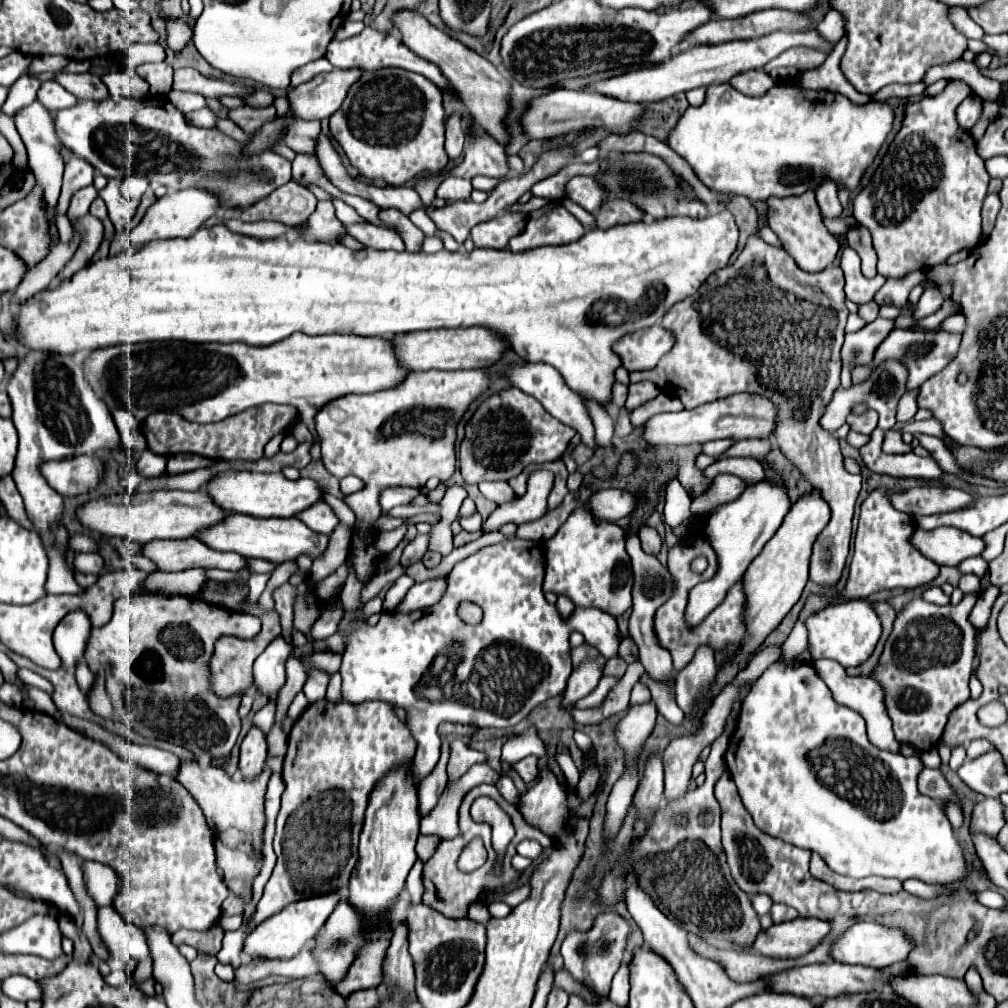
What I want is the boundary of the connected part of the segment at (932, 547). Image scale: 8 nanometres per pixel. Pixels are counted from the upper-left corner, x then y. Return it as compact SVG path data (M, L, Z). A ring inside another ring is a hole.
M941 527L941 529L915 529L913 531L913 545L925 553L937 565L951 565L955 567L967 557L981 555L983 541L969 533L961 533L961 529Z

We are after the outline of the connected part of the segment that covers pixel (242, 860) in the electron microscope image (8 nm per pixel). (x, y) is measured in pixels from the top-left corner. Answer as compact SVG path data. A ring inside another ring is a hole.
M183 761L179 767L179 783L193 795L193 799L201 805L205 819L209 821L209 829L213 829L213 845L217 853L217 865L223 871L223 881L229 891L247 893L251 897L251 885L259 875L259 861L263 857L263 829L265 829L265 791L271 771L265 769L255 781L233 781L223 769L207 767L199 769L197 761Z

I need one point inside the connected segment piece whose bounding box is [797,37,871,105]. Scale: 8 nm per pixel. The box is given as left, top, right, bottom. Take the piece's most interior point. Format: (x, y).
(828, 77)

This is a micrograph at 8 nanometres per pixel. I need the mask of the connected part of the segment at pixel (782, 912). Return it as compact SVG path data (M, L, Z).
M775 903L773 909L771 909L771 917L773 917L773 923L783 923L783 921L791 921L795 919L799 913L795 913L793 907L787 907L787 905L779 905Z

